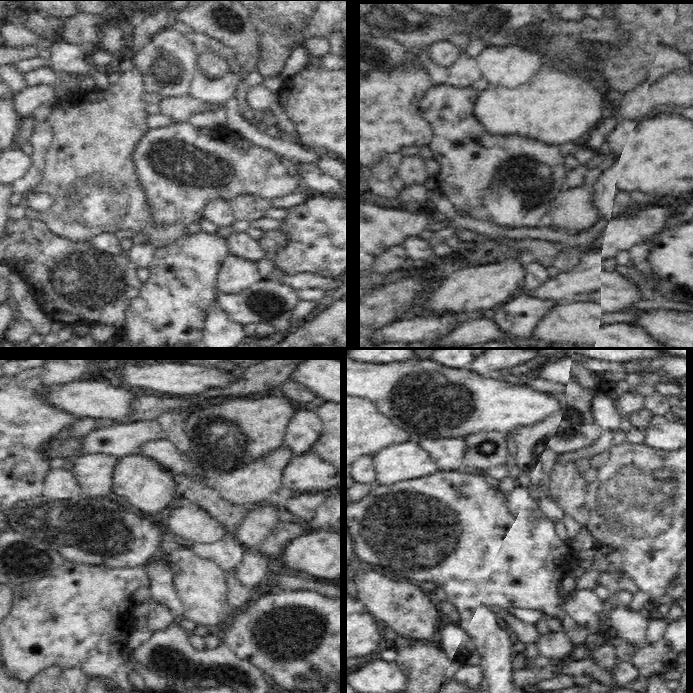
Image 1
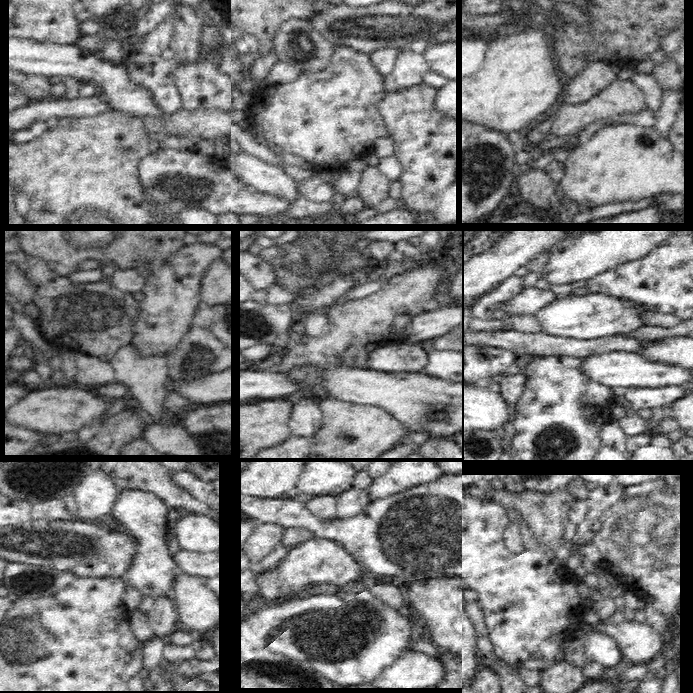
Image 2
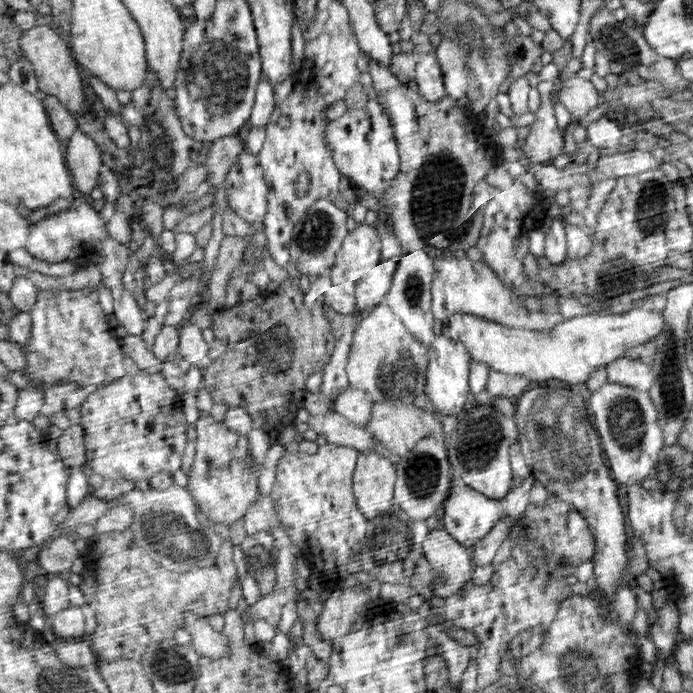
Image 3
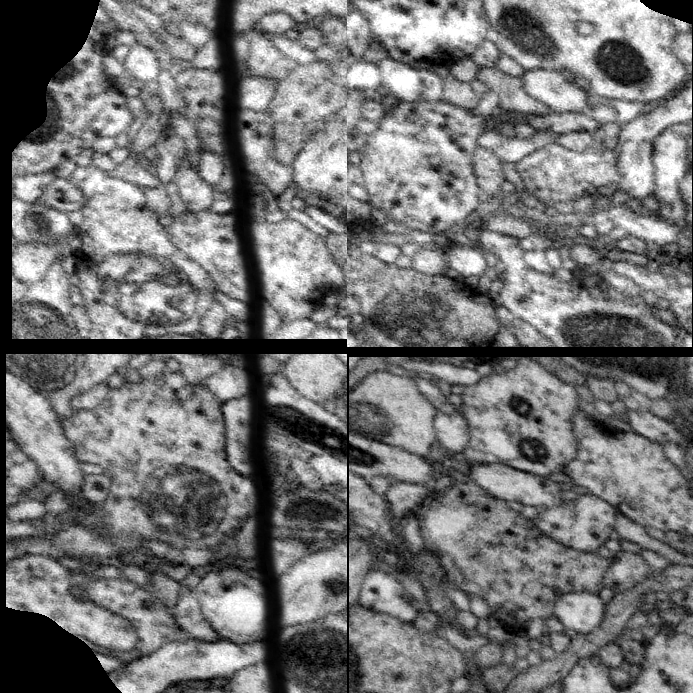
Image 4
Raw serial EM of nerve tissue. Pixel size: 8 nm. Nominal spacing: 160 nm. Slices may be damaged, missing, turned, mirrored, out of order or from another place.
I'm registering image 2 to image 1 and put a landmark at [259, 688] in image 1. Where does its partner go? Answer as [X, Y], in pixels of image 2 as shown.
[312, 680]

